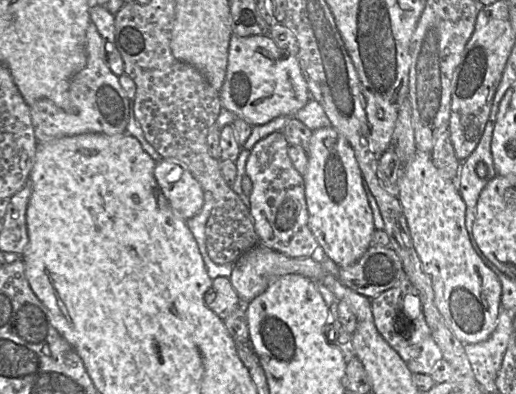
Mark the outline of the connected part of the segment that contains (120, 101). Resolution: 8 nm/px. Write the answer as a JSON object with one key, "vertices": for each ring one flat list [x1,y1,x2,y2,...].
{"vertices":[[92,21,86,32,86,53,87,64,72,78,69,87,71,102,77,108,76,114,65,112,46,98,39,99,30,107,34,134,39,143,87,133,109,136,126,133,130,117,129,99,120,85,119,76,108,65,104,40]]}

